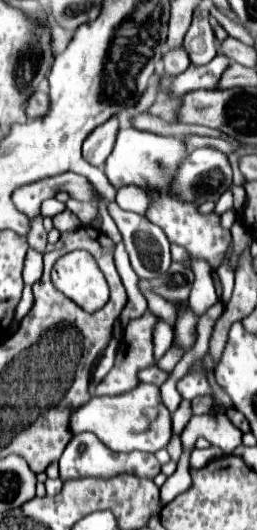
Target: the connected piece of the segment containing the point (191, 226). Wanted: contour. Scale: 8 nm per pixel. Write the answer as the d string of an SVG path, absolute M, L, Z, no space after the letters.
M152 193L152 197L154 197L154 203L150 205L146 217L150 221L154 221L158 227L162 227L162 231L166 233L170 243L178 243L190 255L198 255L198 257L206 259L212 267L218 267L222 263L224 253L226 253L228 243L230 243L230 231L224 231L220 227L220 219L214 213L212 215L200 215L196 211L196 205L182 205L180 201L174 201L166 193L160 193L160 195Z

